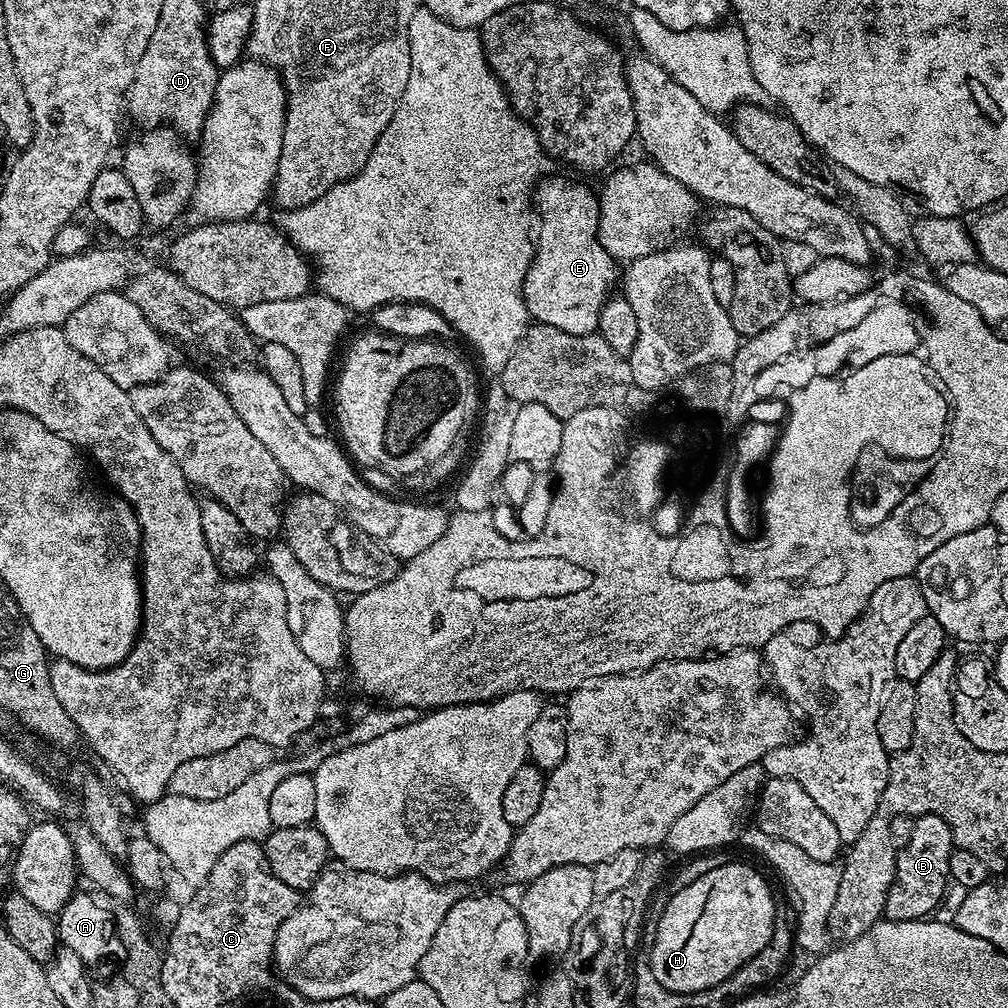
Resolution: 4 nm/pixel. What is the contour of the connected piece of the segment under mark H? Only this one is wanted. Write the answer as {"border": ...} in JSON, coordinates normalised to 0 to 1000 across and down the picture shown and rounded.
{"border":[[[714,857],[677,878],[660,895],[647,929],[647,964],[671,984],[702,980],[753,948],[769,917],[770,893],[757,867],[742,857]]]}

